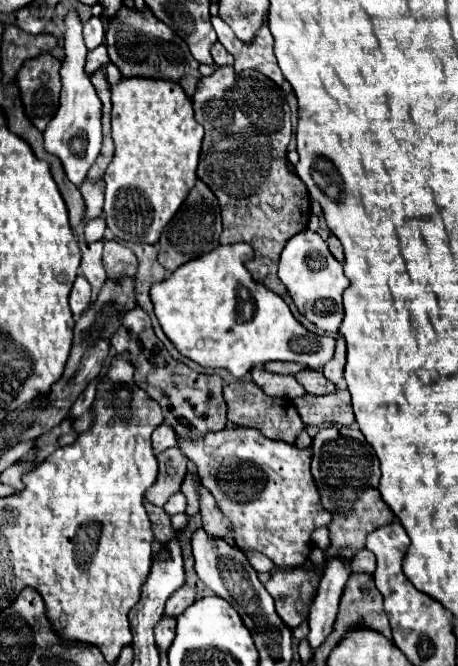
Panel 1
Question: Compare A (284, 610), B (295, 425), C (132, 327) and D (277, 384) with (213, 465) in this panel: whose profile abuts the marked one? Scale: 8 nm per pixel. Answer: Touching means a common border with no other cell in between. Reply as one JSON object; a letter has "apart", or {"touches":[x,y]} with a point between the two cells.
{"A":{"touches":[290,567]},"B":{"touches":[264,434]},"C":{"touches":[201,435]},"D":"apart"}

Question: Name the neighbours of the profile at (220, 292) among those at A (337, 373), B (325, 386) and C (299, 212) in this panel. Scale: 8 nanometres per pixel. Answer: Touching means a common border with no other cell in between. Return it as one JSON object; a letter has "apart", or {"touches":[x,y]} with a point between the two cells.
{"A":{"touches":[333,353]},"B":{"touches":[313,368]},"C":{"touches":[250,261]}}

